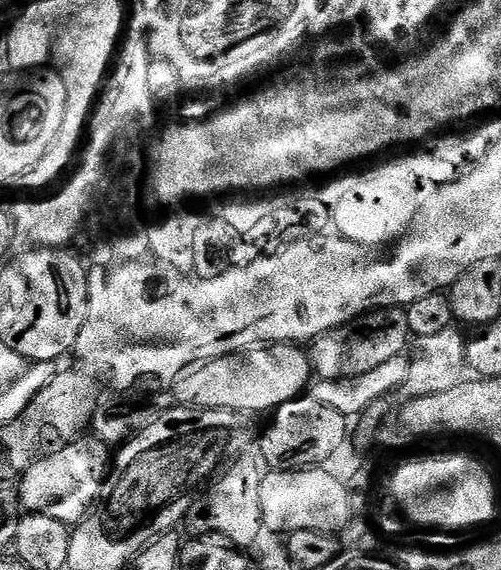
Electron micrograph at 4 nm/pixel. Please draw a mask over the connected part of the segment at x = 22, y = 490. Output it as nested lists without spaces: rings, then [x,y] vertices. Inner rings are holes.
[[[96,438],[77,439],[47,456],[40,456],[23,471],[17,487],[20,505],[27,512],[49,514],[57,522],[74,526],[95,507],[108,471],[108,445]]]

